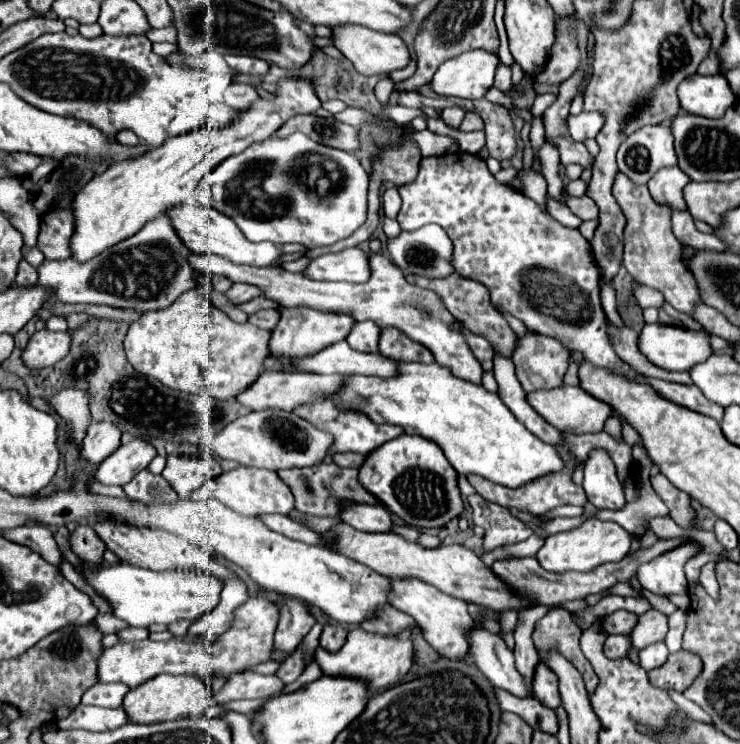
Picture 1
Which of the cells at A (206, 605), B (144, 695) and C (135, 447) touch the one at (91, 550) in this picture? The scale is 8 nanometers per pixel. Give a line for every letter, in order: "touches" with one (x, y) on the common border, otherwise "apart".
A: touches (92, 564)
B: apart
C: apart

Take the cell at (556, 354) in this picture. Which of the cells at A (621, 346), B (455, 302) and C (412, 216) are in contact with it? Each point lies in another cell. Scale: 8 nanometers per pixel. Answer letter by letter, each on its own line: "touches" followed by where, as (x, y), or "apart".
A: apart
B: touches (515, 346)
C: touches (551, 336)

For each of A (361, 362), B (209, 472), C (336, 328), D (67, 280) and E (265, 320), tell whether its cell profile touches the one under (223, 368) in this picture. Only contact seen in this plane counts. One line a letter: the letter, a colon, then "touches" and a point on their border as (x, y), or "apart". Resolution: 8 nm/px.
A: touches (263, 361)
B: apart
C: touches (267, 343)
D: touches (176, 298)
E: touches (257, 327)

